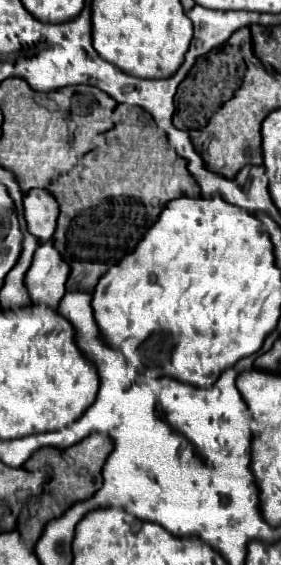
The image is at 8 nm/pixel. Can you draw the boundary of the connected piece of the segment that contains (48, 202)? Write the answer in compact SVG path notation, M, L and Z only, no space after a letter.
M31 189L23 199L23 217L27 221L27 231L45 243L55 231L55 221L59 215L57 201L45 189Z

